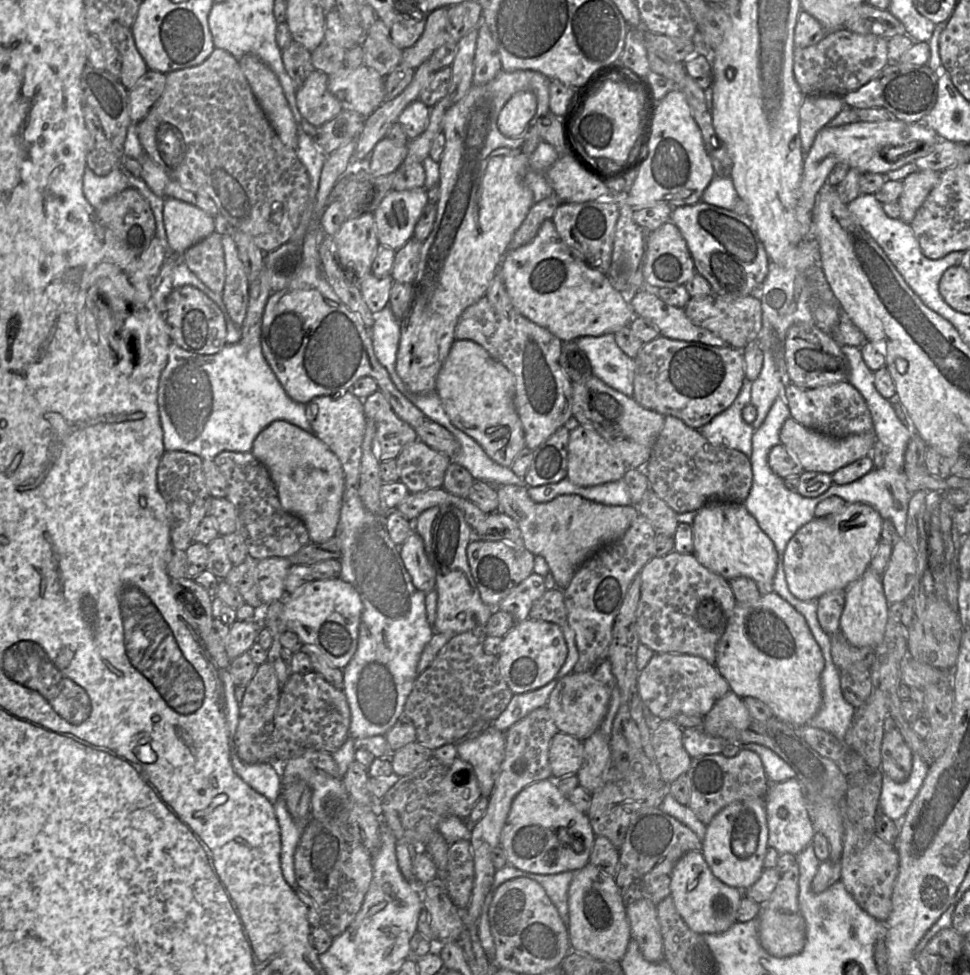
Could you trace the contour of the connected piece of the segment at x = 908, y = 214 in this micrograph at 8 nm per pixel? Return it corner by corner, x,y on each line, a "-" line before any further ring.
931,170
917,171
903,180
903,191
898,199
901,221
910,225
931,190
939,183
940,174

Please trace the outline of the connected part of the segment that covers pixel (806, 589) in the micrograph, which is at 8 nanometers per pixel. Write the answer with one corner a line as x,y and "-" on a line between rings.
864,503
848,504
842,511
814,518
789,540
783,556
784,573
789,591
799,600
817,600
826,593
846,588
869,567
881,540
883,519

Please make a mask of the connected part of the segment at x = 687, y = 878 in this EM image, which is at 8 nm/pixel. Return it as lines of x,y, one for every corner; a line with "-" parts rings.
699,851
684,854
671,872
670,897
686,925
698,934
718,934
727,931
735,922
743,891
717,879

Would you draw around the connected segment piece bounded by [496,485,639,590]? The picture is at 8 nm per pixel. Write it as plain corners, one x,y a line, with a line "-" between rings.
496,486
497,512
510,516
518,524
524,547
547,561
559,589
564,590
578,568
597,551
620,538
639,515
637,506
609,506
576,494
559,495
546,503
534,502
526,486

